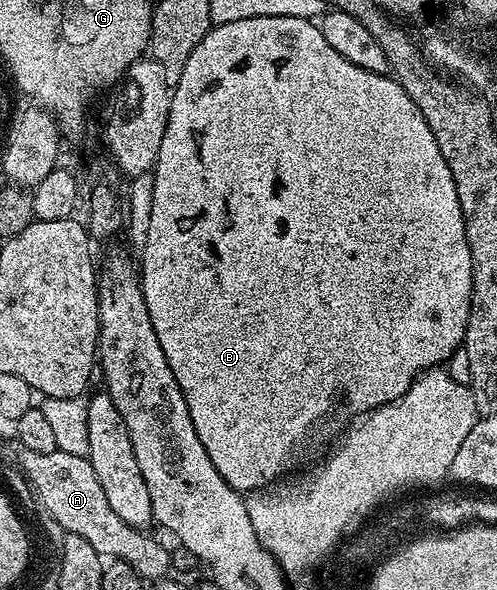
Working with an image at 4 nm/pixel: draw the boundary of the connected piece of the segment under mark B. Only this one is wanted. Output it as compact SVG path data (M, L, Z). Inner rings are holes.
M256 16L254 19L211 25L204 40L200 40L192 56L188 56L188 64L184 64L184 72L172 88L168 124L164 128L164 140L160 140L160 156L156 160L152 173L154 176L152 217L148 220L148 236L140 248L140 254L142 254L140 277L144 304L148 304L148 316L152 316L152 328L156 328L156 340L160 340L160 348L164 348L164 356L172 368L172 376L176 376L176 384L180 384L180 392L184 392L184 404L188 404L188 416L192 416L192 428L196 428L196 436L200 436L200 444L204 444L204 452L208 452L212 464L216 464L216 472L224 476L224 480L233 490L258 492L277 483L278 473L285 468L294 445L305 436L306 430L312 429L337 404L338 398L346 394L346 402L354 412L380 408L404 396L423 372L441 367L465 343L470 301L474 291L472 252L468 248L468 236L464 228L464 216L460 212L460 200L456 196L456 184L440 152L440 144L436 144L436 136L432 136L432 128L428 128L428 120L420 116L420 108L416 108L412 96L404 92L397 78L368 72L368 68L356 68L356 64L344 60L344 56L340 56L340 52L335 52L329 46L328 40L324 40L324 32L320 32L320 28L313 21L297 19L296 16Z

